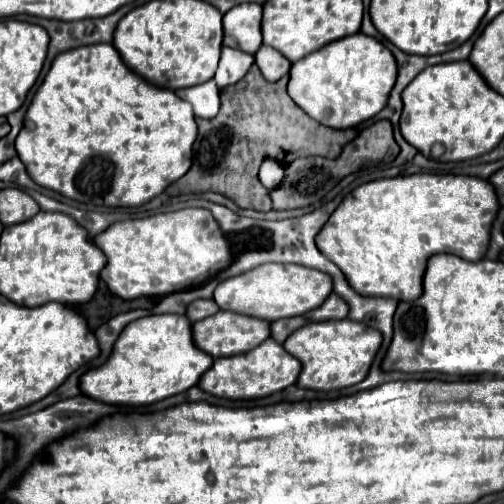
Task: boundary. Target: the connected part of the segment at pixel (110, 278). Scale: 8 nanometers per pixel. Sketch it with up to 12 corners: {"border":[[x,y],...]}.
{"border":[[211,212],[115,222],[93,238],[123,300],[195,288],[231,264]]}

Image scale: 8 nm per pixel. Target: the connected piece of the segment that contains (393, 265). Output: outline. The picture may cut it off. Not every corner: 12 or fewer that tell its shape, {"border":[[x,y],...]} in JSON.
{"border":[[379,178],[315,244],[357,294],[411,302],[429,256],[483,258],[483,178]]}

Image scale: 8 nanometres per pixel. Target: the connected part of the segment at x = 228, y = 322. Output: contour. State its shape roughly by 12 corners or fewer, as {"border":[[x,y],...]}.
{"border":[[217,314],[193,324],[193,342],[213,358],[249,352],[269,322]]}

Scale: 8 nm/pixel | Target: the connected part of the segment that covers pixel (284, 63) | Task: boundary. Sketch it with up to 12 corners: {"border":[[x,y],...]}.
{"border":[[261,46],[255,64],[269,82],[277,82],[291,62],[271,46]]}

